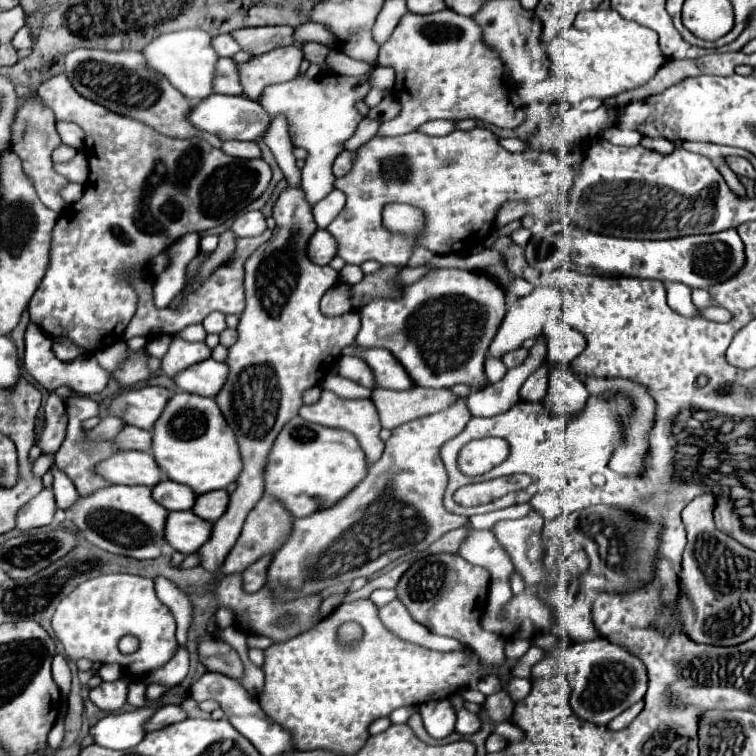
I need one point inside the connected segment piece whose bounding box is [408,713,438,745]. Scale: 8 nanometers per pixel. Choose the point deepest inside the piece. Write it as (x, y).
(415, 721)

